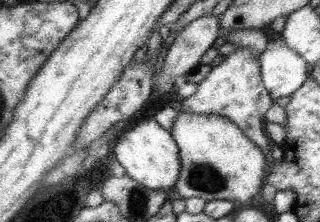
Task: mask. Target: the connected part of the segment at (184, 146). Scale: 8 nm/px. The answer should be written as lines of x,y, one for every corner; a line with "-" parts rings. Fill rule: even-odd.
178,111
169,133
179,148
181,168
174,186
181,197
247,203
249,199
260,195
269,165
260,147
247,138
231,120
216,114

